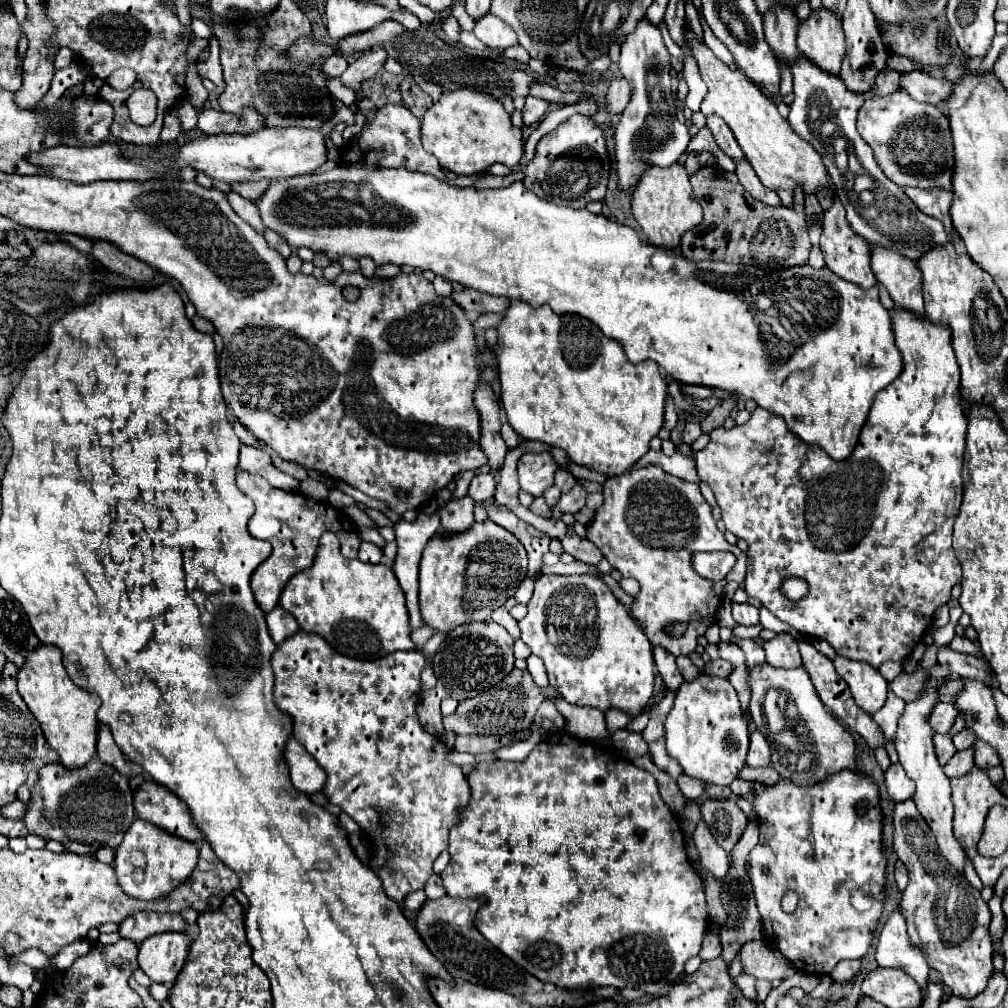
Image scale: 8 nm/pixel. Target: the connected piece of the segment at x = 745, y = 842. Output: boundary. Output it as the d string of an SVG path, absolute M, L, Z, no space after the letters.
M750 821L744 835L740 837L740 841L730 851L732 867L726 875L726 879L722 881L722 905L724 905L724 909L728 909L728 921L720 927L720 939L722 939L724 951L740 949L740 945L744 945L746 941L752 941L752 939L764 939L760 913L758 913L754 893L752 893L752 883L750 883L750 877L746 875L746 869L744 869L748 853L756 847L756 841L758 841L758 823Z

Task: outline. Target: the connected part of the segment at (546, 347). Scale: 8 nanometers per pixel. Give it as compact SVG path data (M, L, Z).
M512 301L508 311L504 313L504 321L498 325L496 359L498 359L498 377L500 377L500 385L502 385L502 407L508 415L510 427L520 435L520 439L556 445L556 447L560 447L568 453L572 463L586 467L590 471L604 473L606 477L616 477L616 475L626 473L630 467L634 467L638 463L638 459L642 455L648 453L650 441L658 435L658 431L664 425L664 403L666 403L666 397L668 397L668 387L666 387L666 381L660 373L660 367L654 361L644 361L640 365L632 365L626 359L622 347L616 345L614 339L608 339L592 321L586 321L584 317L578 317L578 315L562 315L560 317L552 309L548 309L548 305L542 305L540 309L532 309L524 301Z

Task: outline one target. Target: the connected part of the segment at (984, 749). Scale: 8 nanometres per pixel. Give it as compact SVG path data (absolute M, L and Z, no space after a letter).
M974 741L974 765L982 767L982 769L990 769L1000 765L1000 757L996 753L996 749L984 741Z

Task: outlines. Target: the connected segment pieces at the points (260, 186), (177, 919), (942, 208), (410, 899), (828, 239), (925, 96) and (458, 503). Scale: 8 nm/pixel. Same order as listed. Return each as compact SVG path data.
M244 181L244 183L236 183L236 185L230 183L230 187L232 187L232 191L240 193L244 199L256 199L256 197L260 195L260 191L264 191L264 189L268 187L268 183L270 183L270 181L262 181L262 183Z
M140 911L120 923L120 937L130 939L140 945L144 939L156 933L166 931L182 931L186 933L186 921L180 913L154 913L154 911Z
M906 187L904 191L906 191L906 195L914 201L914 205L922 213L926 213L926 215L942 221L942 225L948 231L954 229L952 227L952 221L950 221L950 213L948 213L950 201L952 201L952 191L946 191L946 189L940 189L940 187L934 187L934 189L914 189L914 187Z
M414 891L414 893L410 893L410 895L406 897L404 905L406 905L406 909L408 909L408 911L416 913L416 909L420 909L420 905L424 905L424 901L426 901L426 899L428 899L428 897L424 895L424 891Z
M836 201L836 205L832 205L832 209L828 209L824 213L824 233L820 237L820 249L824 253L826 267L832 273L836 273L838 277L842 277L846 281L852 281L860 289L868 289L868 287L876 285L876 277L872 273L872 267L868 265L868 257L872 255L872 249L870 249L870 245L862 237L858 237L850 229L850 225L846 221L846 211L840 205L840 201Z
M922 71L904 73L900 79L900 87L906 89L910 95L914 95L916 101L930 105L940 105L944 95L950 93L948 91L950 83L946 79L934 79Z
M470 497L452 499L438 511L442 529L446 533L464 533L474 525L474 503Z

